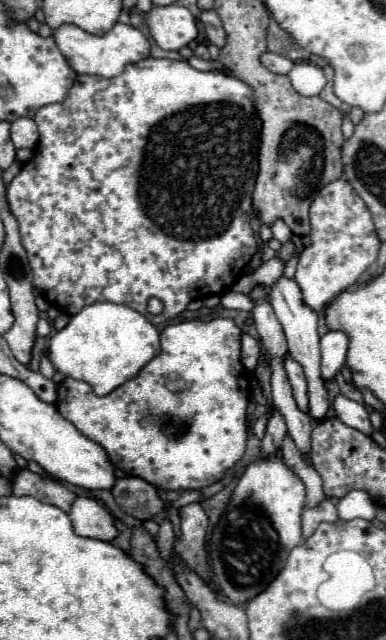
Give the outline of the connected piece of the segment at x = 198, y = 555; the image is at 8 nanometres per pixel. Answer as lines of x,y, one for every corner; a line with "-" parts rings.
190,503
180,509
180,519
182,519
182,537
178,539
174,551
178,553
178,557
186,561
190,569
194,569
204,581
208,581
210,571
204,549
208,517
200,503

